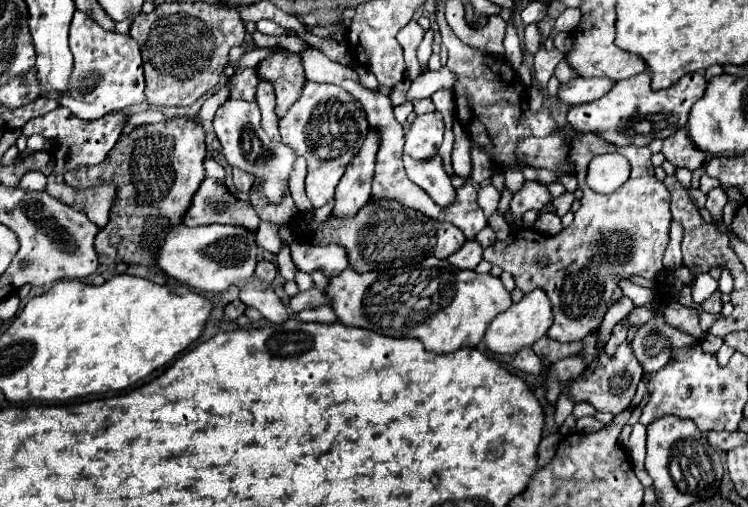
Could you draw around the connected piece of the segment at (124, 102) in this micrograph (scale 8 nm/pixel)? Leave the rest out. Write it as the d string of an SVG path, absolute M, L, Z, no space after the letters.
M76 11L70 25L70 49L74 55L74 73L70 91L60 99L80 119L100 119L106 113L120 111L128 105L144 103L144 71L138 43L130 35L104 31L86 13Z

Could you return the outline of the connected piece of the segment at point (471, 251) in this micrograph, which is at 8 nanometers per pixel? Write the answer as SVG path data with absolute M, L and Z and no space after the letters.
M466 241L448 261L452 261L452 265L458 269L476 269L476 265L482 261L482 253L484 249L478 241Z

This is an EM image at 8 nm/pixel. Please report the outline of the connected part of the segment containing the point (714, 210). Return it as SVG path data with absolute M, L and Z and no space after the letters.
M716 187L716 189L712 189L710 193L708 193L708 201L706 201L706 209L712 213L712 217L714 217L714 221L718 221L720 217L722 217L722 207L726 205L726 195L724 195L724 191L720 189L720 187Z

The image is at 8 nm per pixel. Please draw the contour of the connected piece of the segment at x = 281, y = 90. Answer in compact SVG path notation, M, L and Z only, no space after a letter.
M272 53L258 65L258 75L272 81L276 91L276 115L282 115L300 95L306 81L300 57L296 53Z

